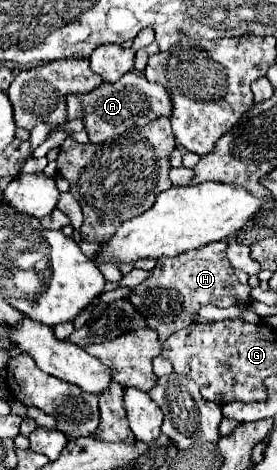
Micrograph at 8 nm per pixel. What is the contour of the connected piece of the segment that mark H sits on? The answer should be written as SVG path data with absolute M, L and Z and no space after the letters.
M215 241L177 257L161 257L149 277L131 289L127 301L131 301L133 307L145 317L147 327L159 333L161 343L175 331L191 325L201 305L211 303L217 307L231 307L253 303L251 285L247 283L249 277L229 263L225 251L227 243Z

